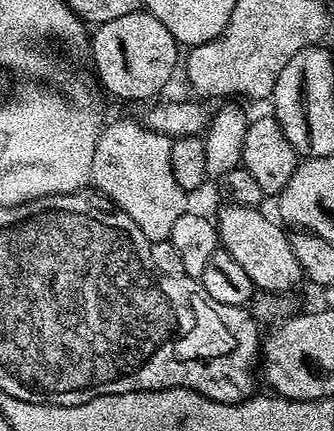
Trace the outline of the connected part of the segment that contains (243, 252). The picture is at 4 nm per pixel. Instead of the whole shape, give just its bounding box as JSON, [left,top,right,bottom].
[214,206,304,293]

